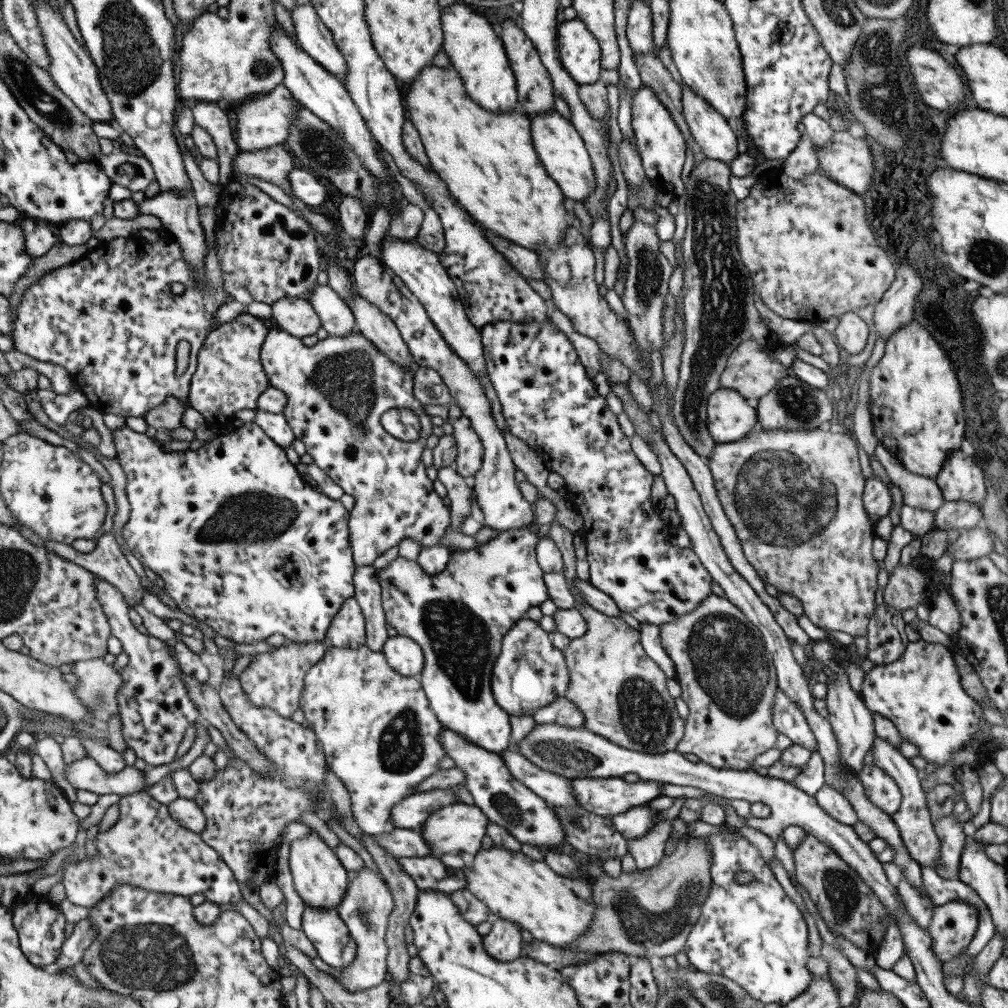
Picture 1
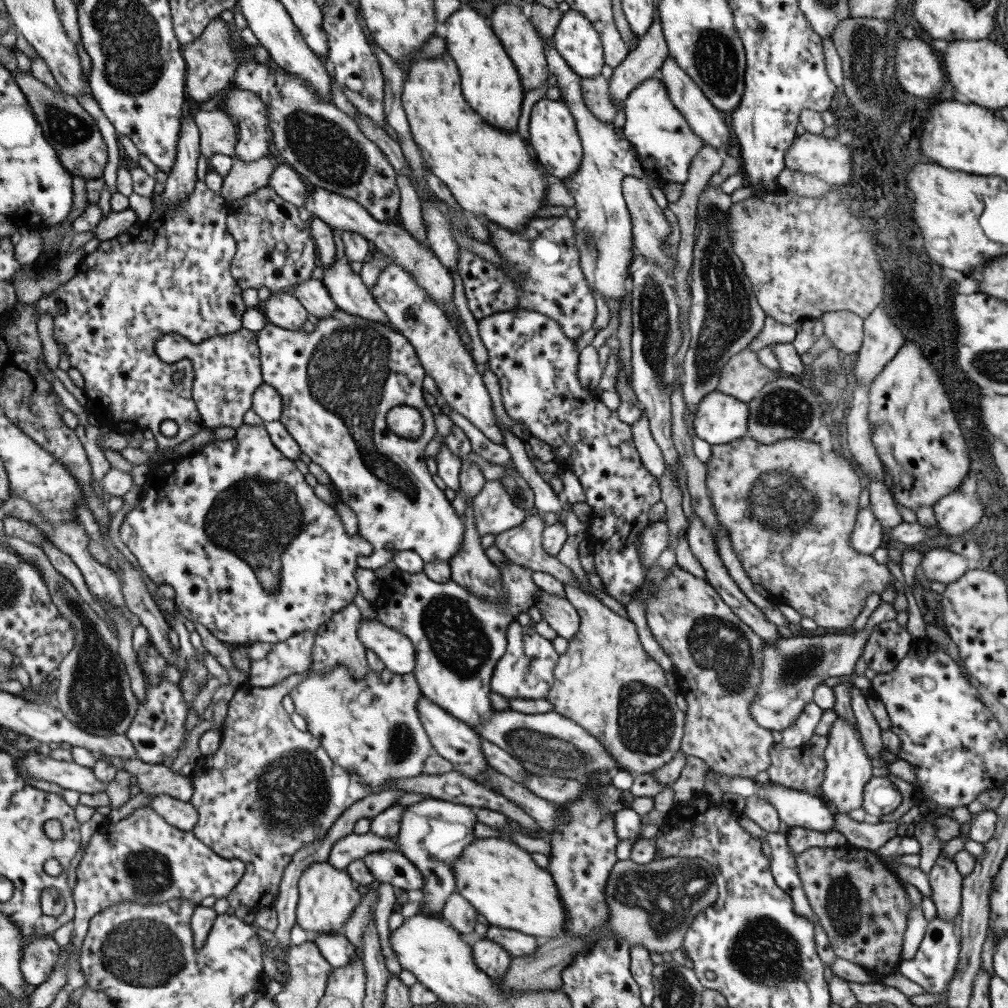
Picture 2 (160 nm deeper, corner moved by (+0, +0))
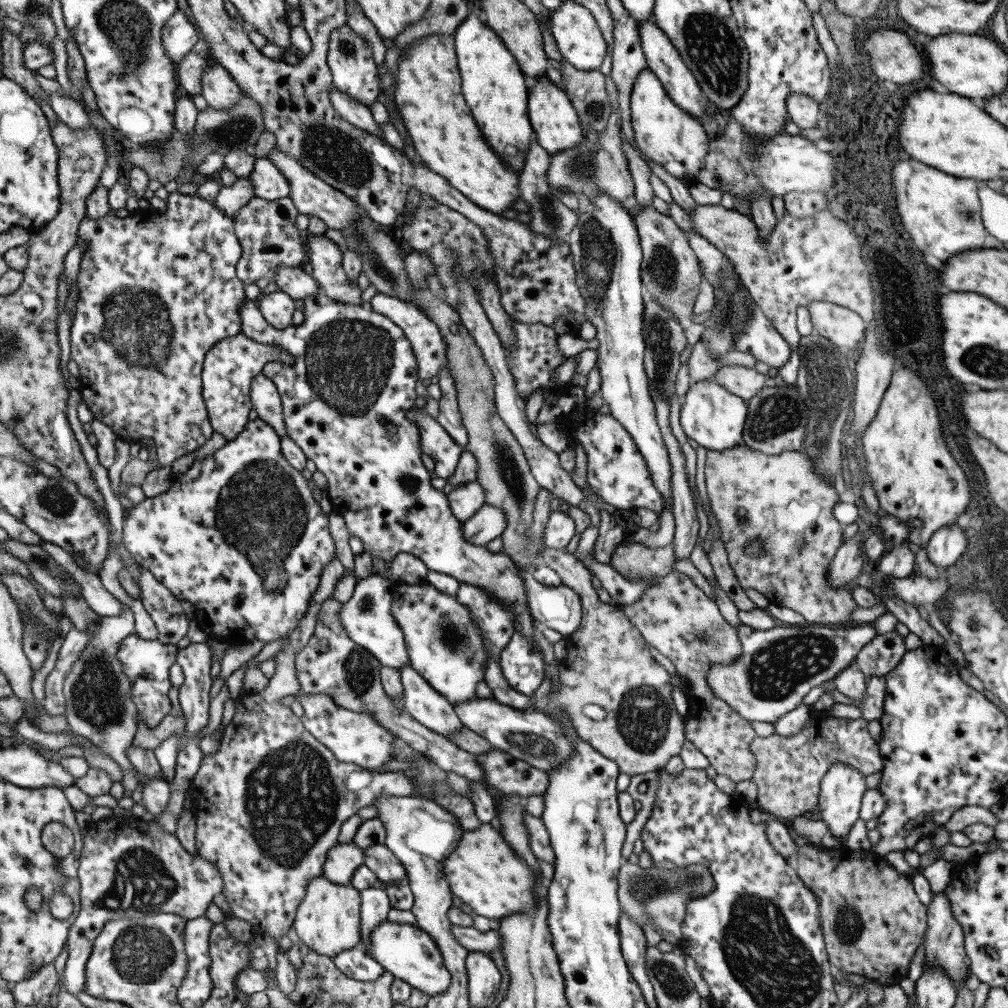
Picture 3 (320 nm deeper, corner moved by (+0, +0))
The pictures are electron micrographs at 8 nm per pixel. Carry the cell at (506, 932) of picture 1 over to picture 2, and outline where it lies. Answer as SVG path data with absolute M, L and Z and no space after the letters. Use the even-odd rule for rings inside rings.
M481 939L470 947L473 964L490 978L500 980L513 958L492 940Z

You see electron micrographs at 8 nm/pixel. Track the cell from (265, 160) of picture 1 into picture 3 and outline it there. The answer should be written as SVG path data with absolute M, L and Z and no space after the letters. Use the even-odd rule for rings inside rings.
M247 176L245 178L235 178L235 183L229 187L221 187L212 203L221 214L233 219L237 211L253 197L253 185L251 185L249 176Z

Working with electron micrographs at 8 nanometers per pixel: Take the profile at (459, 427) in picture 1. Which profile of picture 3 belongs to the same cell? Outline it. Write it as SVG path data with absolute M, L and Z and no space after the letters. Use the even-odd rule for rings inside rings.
M476 480L458 484L446 494L446 499L452 516L463 523L484 505L483 488Z

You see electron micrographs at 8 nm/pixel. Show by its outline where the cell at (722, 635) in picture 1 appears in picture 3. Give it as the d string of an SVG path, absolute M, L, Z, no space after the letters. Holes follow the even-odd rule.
M674 570L648 587L637 601L621 610L646 644L671 661L677 676L687 679L685 696L689 710L685 715L684 738L705 756L716 774L727 776L735 783L750 780L755 758L748 748L756 734L749 721L741 718L735 709L731 709L720 698L713 696L705 680L709 666L729 666L737 662L737 656L741 656L736 627L725 622L714 600L707 598L689 577Z

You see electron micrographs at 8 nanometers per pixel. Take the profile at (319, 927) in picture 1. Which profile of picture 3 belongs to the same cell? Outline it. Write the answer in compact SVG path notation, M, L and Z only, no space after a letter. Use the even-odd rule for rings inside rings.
M359 944L336 954L331 960L347 978L356 981L371 982L377 980L384 971L378 962L363 952Z

